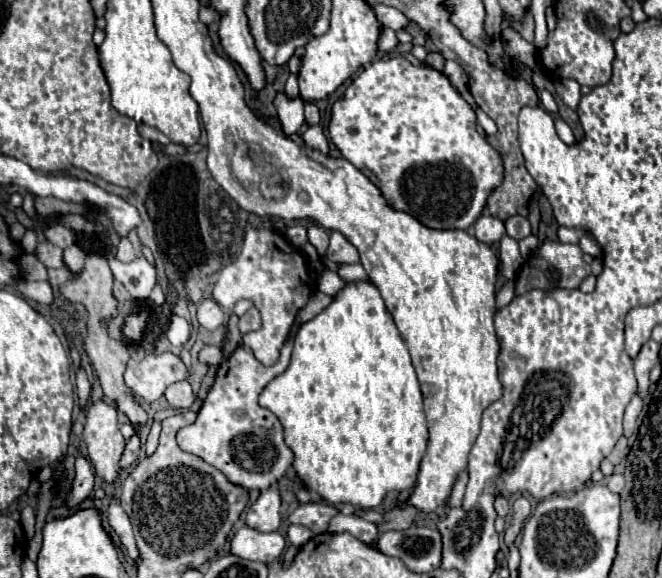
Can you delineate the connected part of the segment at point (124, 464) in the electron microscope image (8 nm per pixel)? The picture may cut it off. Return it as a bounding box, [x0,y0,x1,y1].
[120,433,142,469]

